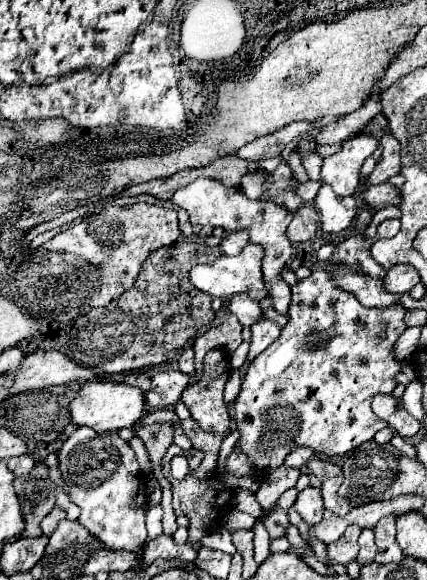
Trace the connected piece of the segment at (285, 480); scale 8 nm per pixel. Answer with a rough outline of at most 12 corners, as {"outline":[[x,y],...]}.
{"outline":[[273,469],[255,493],[267,513],[287,489],[299,469]]}

